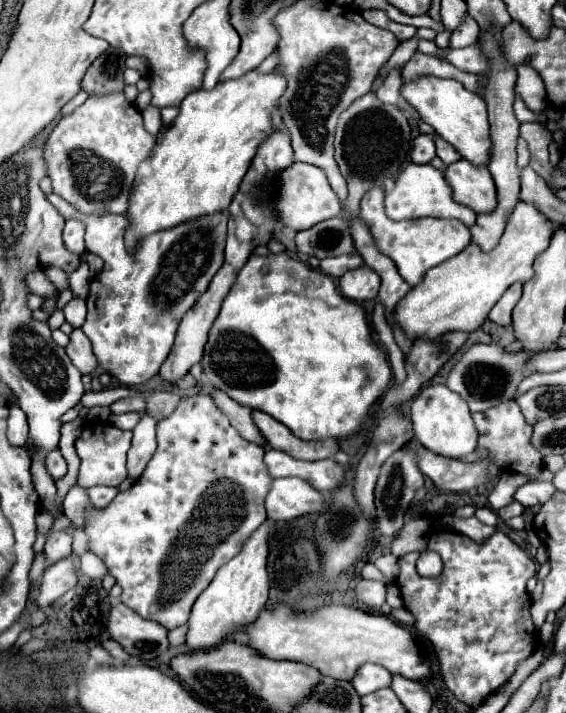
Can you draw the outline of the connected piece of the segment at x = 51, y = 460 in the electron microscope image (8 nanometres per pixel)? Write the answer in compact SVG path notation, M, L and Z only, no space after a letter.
M52 450L46 458L46 470L54 480L60 480L66 476L66 460L62 458L60 450Z

